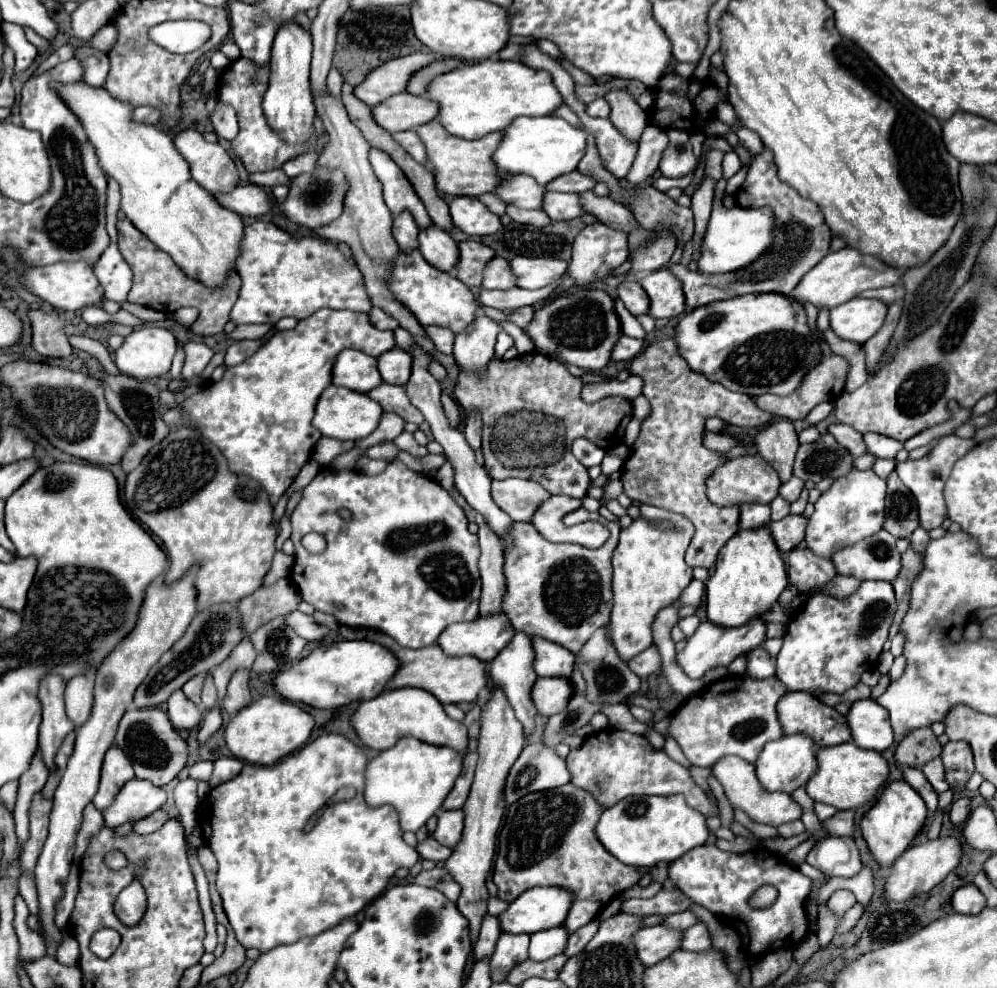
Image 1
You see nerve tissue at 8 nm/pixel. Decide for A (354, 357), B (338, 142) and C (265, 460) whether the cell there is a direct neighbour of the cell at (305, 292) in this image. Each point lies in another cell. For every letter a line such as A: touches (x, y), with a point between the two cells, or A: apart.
A: apart
B: touches (363, 281)
C: touches (334, 309)

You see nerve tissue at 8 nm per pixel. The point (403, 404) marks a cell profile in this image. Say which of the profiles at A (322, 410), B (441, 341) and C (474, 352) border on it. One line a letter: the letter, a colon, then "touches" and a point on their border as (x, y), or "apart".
A: touches (375, 401)
B: apart
C: apart

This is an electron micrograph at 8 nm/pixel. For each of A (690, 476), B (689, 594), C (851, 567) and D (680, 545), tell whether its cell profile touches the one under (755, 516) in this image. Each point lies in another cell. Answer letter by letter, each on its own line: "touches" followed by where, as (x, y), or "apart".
A: touches (738, 518)
B: apart
C: apart
D: apart

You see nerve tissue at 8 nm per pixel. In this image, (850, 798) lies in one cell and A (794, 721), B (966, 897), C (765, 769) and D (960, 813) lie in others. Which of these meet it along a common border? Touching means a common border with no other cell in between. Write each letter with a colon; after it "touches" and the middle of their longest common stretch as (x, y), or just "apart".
A: touches (833, 745)
B: apart
C: touches (815, 766)
D: apart

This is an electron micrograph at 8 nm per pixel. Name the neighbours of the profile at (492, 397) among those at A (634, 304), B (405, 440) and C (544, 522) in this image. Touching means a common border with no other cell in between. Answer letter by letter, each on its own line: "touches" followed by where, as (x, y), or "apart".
A: apart
B: apart
C: touches (566, 495)

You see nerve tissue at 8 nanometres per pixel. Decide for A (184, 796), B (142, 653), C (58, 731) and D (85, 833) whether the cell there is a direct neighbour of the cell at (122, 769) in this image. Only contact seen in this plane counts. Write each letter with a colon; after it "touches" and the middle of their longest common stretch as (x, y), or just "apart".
A: apart
B: touches (100, 772)
C: apart
D: touches (96, 808)

